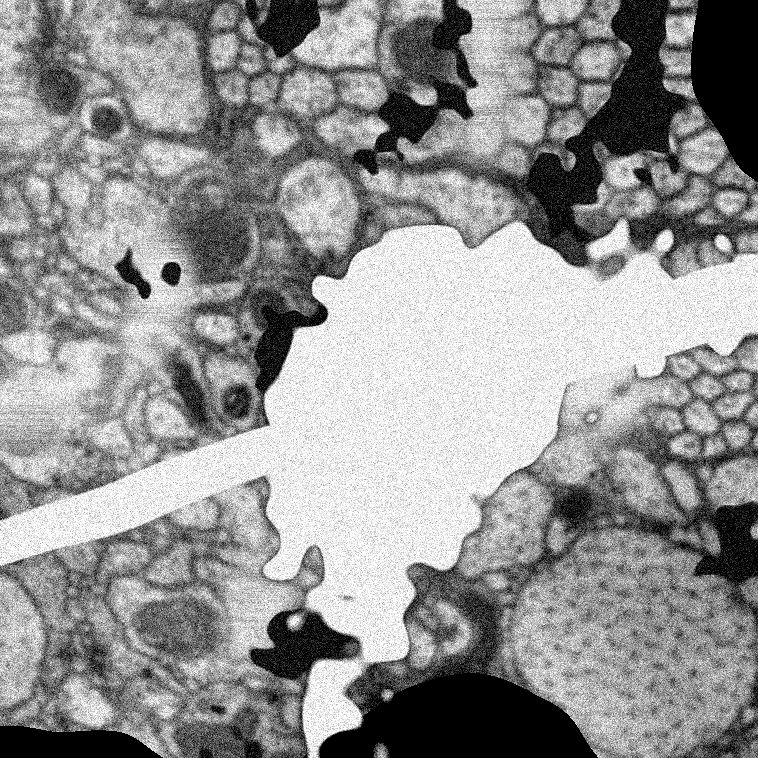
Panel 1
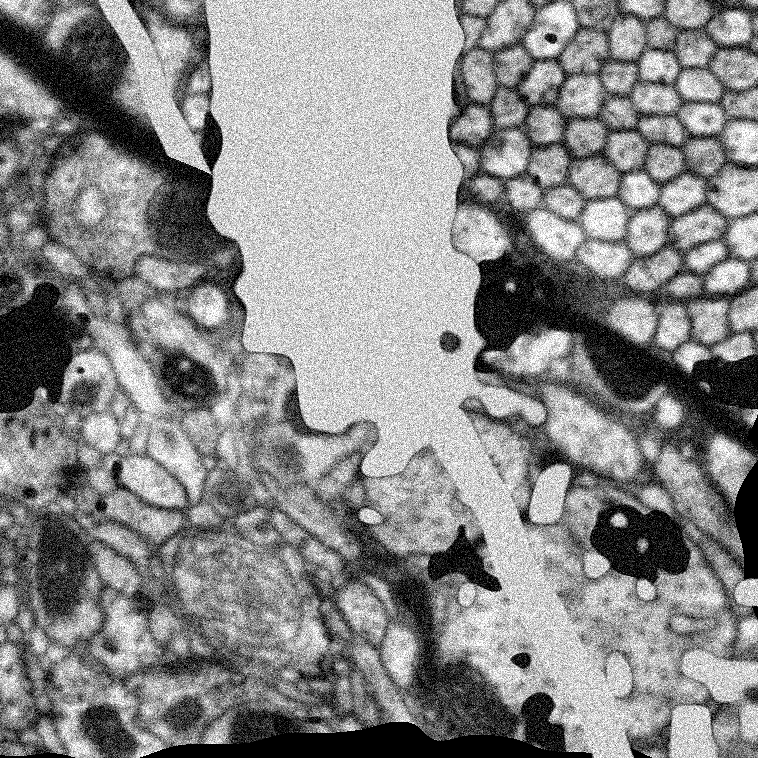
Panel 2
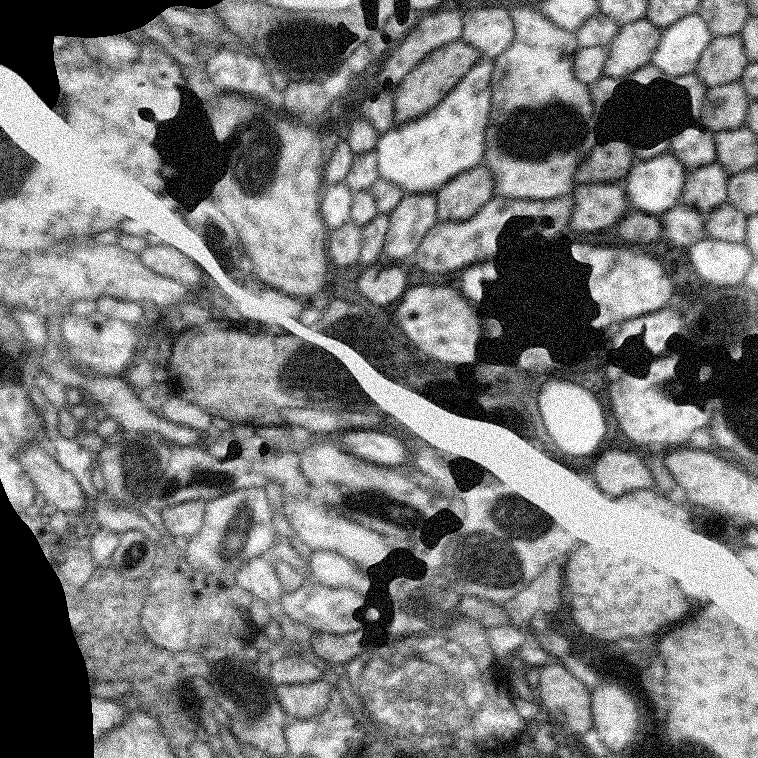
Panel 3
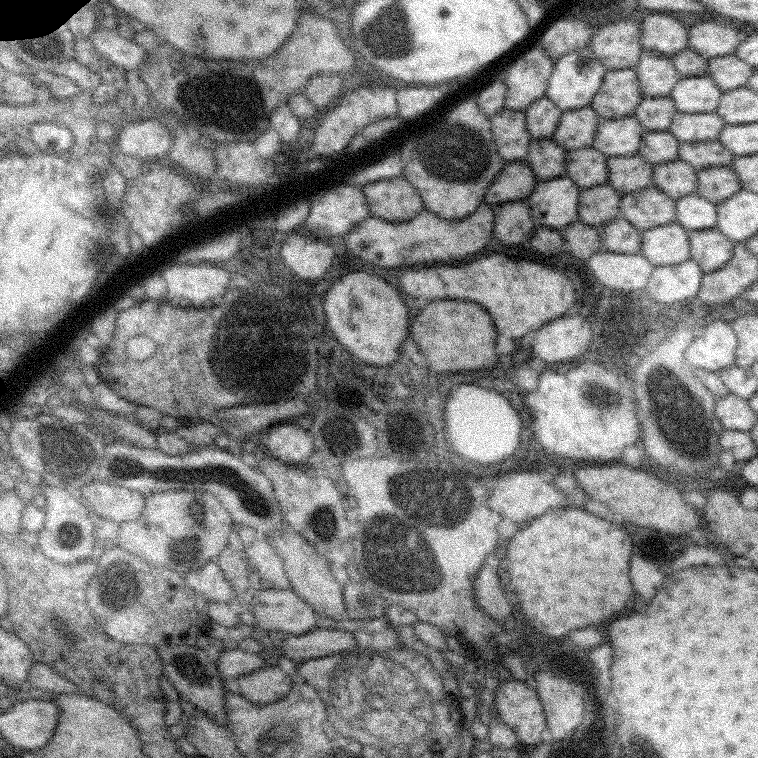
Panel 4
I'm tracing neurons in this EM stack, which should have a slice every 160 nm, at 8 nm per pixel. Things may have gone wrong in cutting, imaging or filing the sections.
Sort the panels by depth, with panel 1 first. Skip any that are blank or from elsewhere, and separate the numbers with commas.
1, 4, 3, 2

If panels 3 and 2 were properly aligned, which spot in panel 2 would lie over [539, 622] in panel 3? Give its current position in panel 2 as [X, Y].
[342, 535]

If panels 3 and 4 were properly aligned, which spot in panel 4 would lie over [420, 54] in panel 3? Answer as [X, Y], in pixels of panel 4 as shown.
[351, 130]

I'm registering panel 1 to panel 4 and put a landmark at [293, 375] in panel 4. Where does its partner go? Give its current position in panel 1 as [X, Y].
[233, 254]

